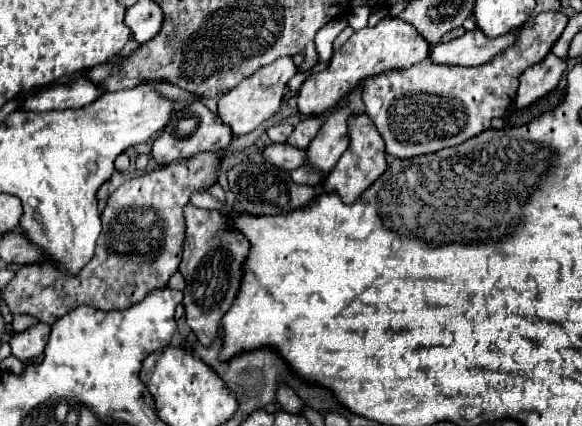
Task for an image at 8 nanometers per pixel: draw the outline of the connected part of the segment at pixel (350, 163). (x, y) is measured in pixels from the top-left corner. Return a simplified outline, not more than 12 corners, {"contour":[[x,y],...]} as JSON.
{"contour":[[369,116],[349,120],[351,144],[323,182],[353,204],[387,168]]}

